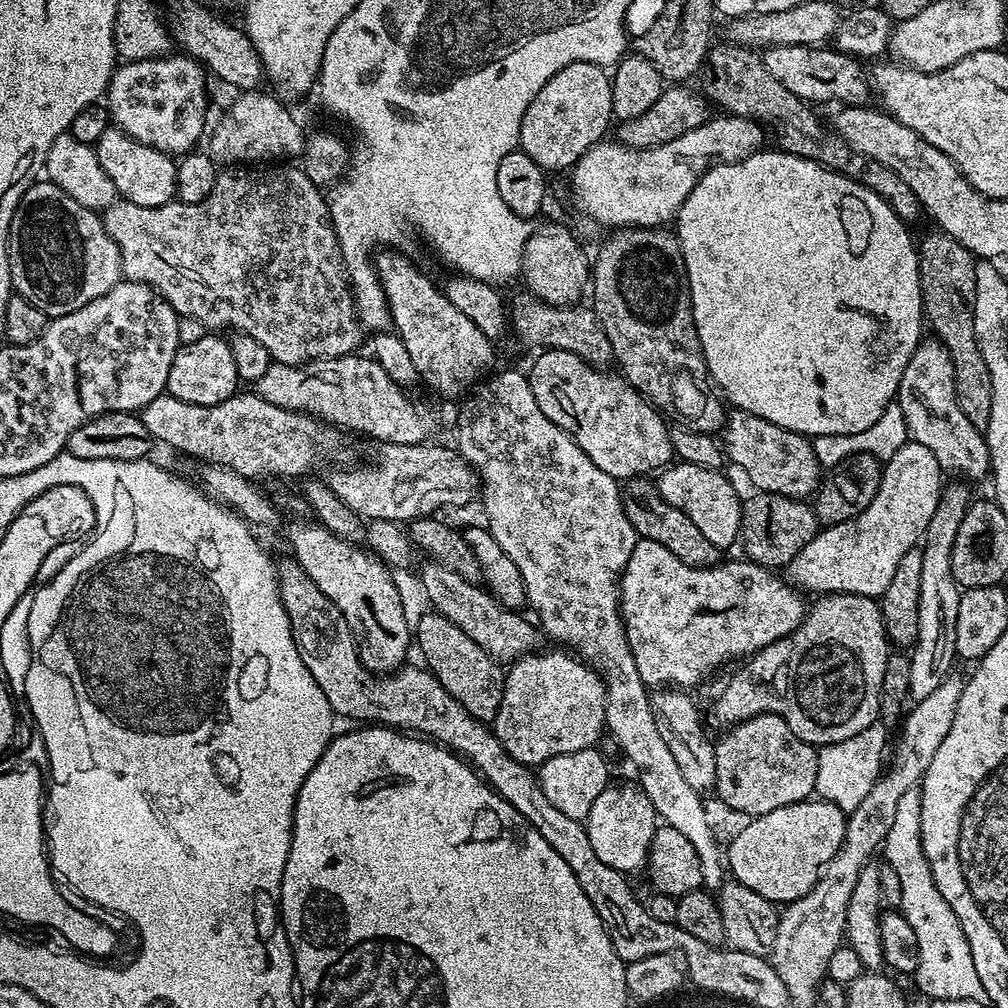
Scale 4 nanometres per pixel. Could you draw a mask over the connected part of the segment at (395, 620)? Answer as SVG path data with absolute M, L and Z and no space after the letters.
M311 523L289 526L291 559L311 578L314 586L318 586L318 590L342 610L342 618L346 618L348 629L356 639L356 652L365 668L377 674L397 671L409 659L410 620L408 624L400 592L388 573L391 572L389 565L367 547L346 542L320 527L319 523Z

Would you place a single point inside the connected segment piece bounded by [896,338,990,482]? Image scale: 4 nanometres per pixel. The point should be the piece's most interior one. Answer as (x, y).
(926, 397)

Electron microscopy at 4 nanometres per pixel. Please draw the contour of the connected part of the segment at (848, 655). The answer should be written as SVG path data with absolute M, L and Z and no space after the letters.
M845 592L824 594L817 600L820 601L805 611L803 622L793 632L753 652L725 682L724 689L717 694L712 704L712 720L720 730L727 730L758 714L774 714L784 719L786 726L794 730L799 740L806 740L813 746L823 746L854 738L854 734L866 730L866 726L877 723L882 674L886 674L890 651L888 632L884 628L879 603L871 596L855 596Z

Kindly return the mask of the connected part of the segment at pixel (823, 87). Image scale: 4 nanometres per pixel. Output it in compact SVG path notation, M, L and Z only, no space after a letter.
M810 44L774 46L763 49L762 63L777 82L782 82L782 86L790 90L790 94L809 105L828 104L831 100L837 100L840 106L864 106L869 103L870 80L865 65L855 56L836 51L835 47Z

